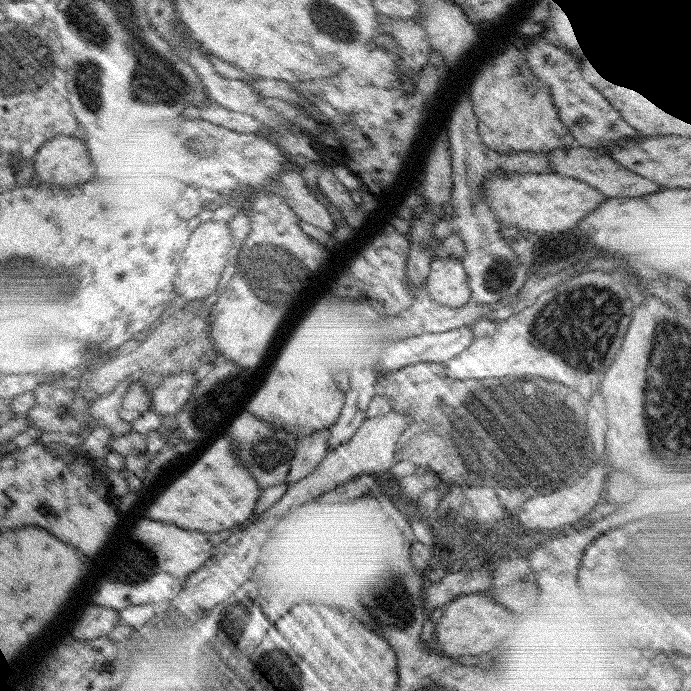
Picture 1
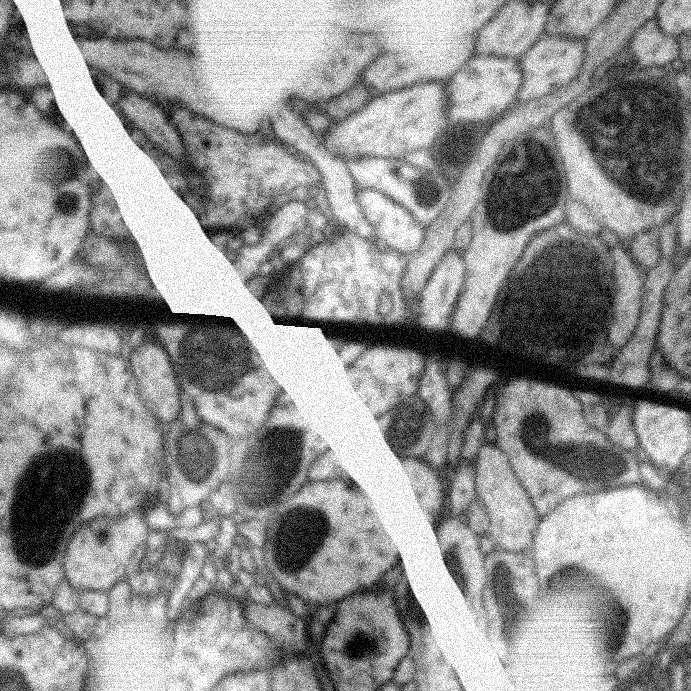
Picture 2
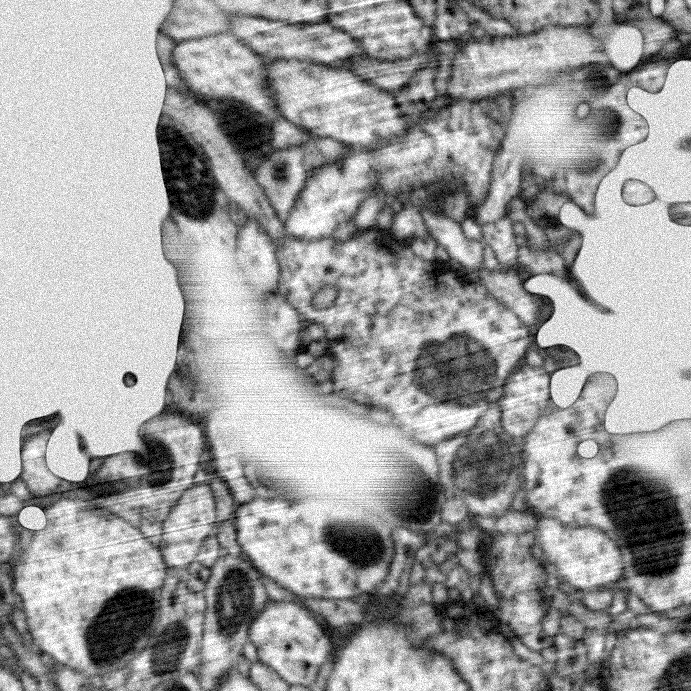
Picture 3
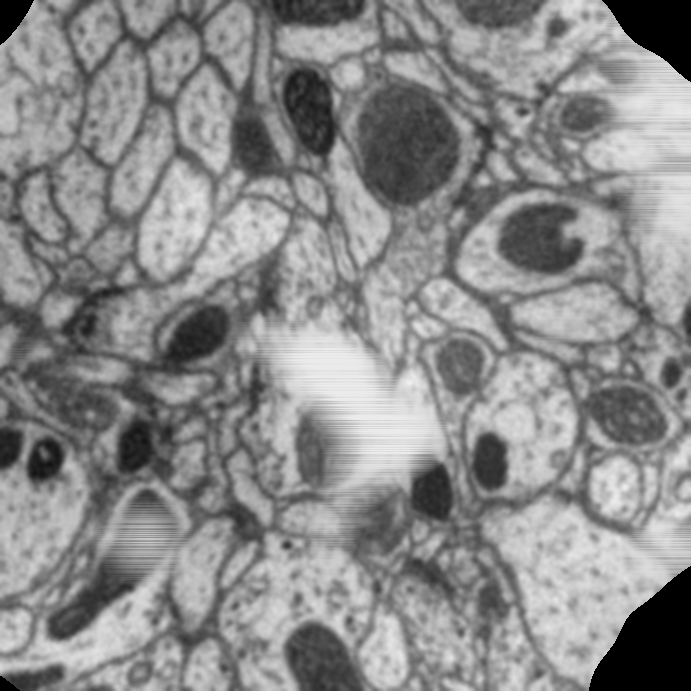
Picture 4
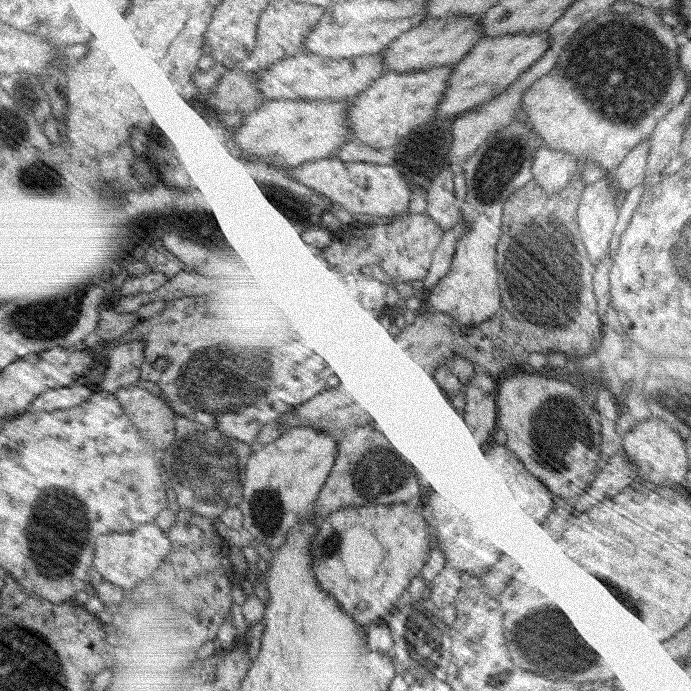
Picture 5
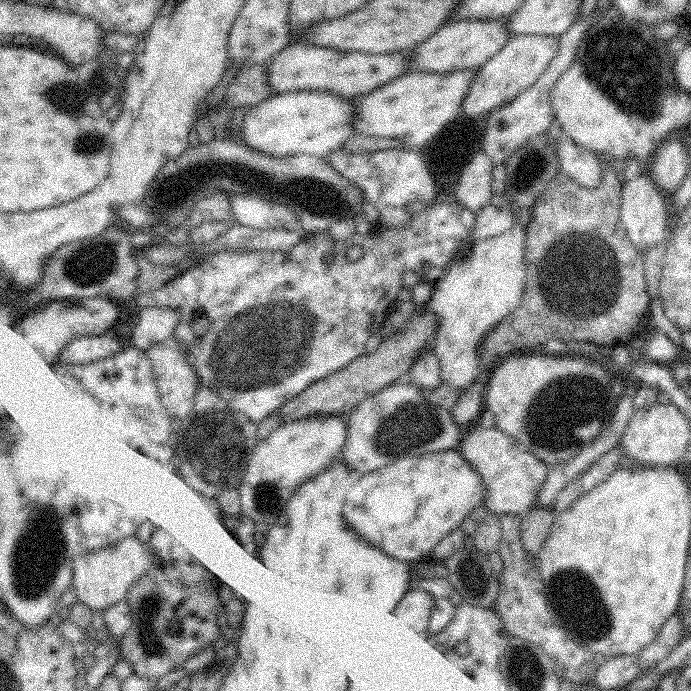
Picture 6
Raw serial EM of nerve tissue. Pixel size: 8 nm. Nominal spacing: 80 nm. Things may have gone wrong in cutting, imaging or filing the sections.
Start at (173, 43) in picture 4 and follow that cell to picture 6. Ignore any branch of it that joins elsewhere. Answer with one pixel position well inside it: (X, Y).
(461, 45)

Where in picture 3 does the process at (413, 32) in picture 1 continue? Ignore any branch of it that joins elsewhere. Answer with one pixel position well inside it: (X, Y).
(505, 180)

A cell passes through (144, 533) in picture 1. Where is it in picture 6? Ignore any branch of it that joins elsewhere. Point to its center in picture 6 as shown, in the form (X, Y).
(412, 612)

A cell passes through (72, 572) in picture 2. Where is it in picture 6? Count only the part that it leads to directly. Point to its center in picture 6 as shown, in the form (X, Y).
(98, 580)

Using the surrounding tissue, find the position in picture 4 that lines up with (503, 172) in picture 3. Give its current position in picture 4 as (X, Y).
(127, 382)

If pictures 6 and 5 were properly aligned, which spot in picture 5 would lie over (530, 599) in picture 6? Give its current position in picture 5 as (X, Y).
(490, 653)

